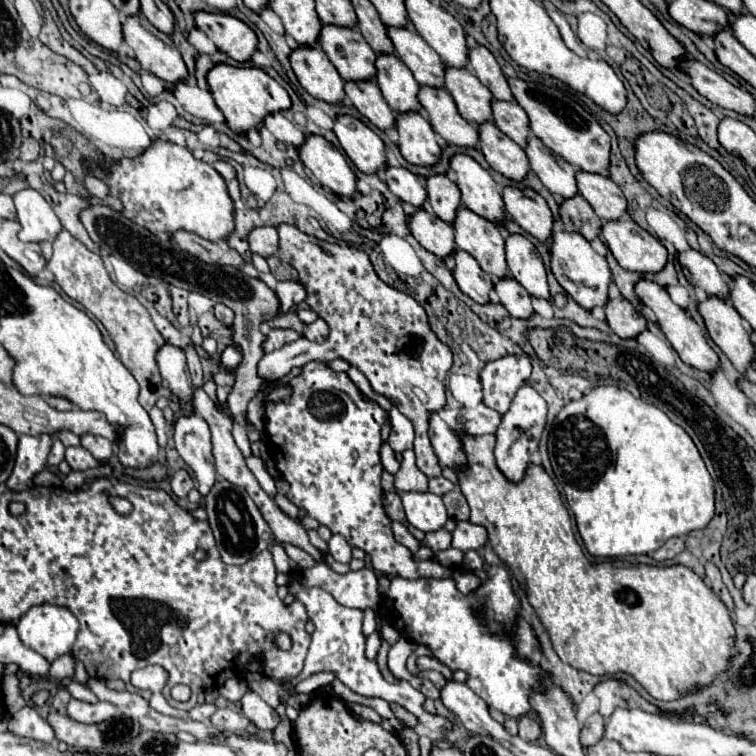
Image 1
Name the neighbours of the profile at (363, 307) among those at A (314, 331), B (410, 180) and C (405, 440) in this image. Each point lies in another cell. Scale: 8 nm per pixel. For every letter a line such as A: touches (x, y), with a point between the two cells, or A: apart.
A: touches (323, 340)
B: apart
C: touches (411, 423)

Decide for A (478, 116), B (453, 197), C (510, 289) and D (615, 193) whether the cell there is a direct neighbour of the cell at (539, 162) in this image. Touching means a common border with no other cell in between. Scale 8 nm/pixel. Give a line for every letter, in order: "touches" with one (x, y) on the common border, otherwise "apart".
A: apart
B: apart
C: apart
D: touches (576, 181)

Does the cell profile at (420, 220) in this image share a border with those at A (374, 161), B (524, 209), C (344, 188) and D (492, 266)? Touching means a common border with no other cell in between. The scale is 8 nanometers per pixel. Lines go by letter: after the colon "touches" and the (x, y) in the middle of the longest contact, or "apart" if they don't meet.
A: apart
B: apart
C: apart
D: touches (454, 236)

